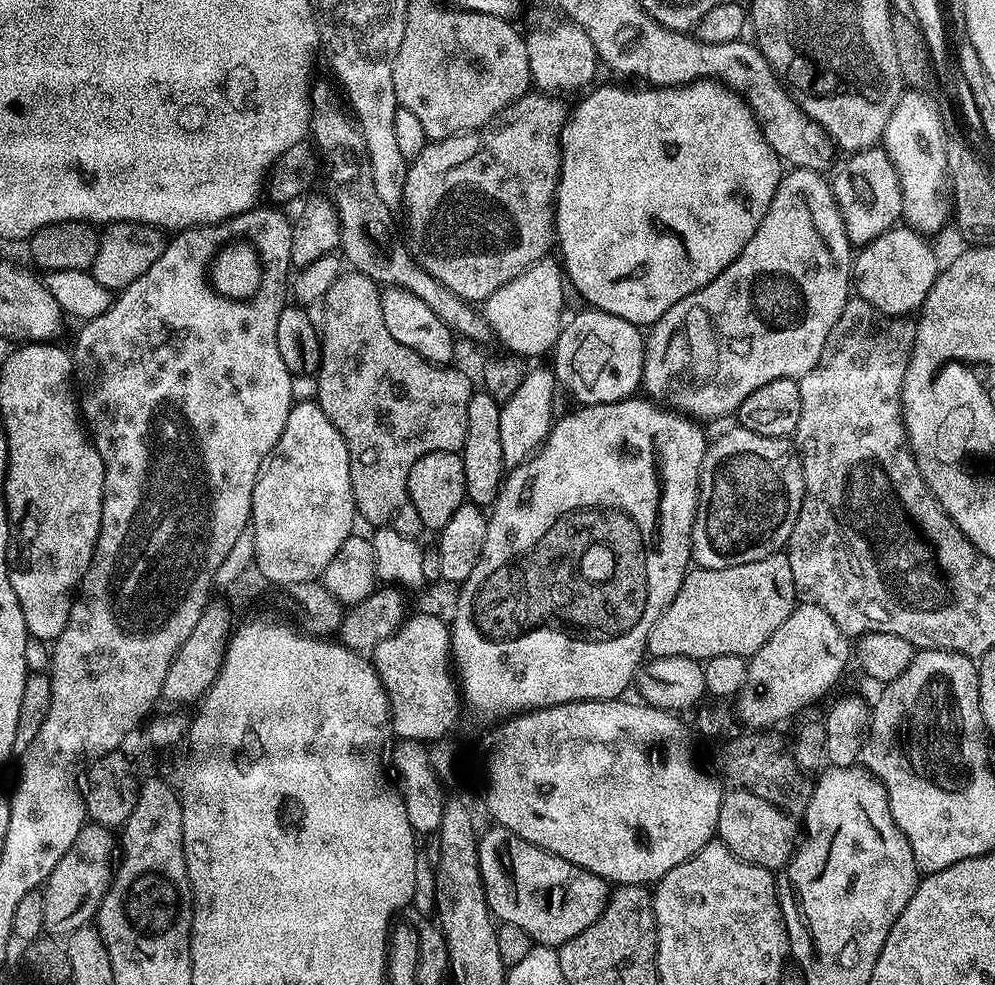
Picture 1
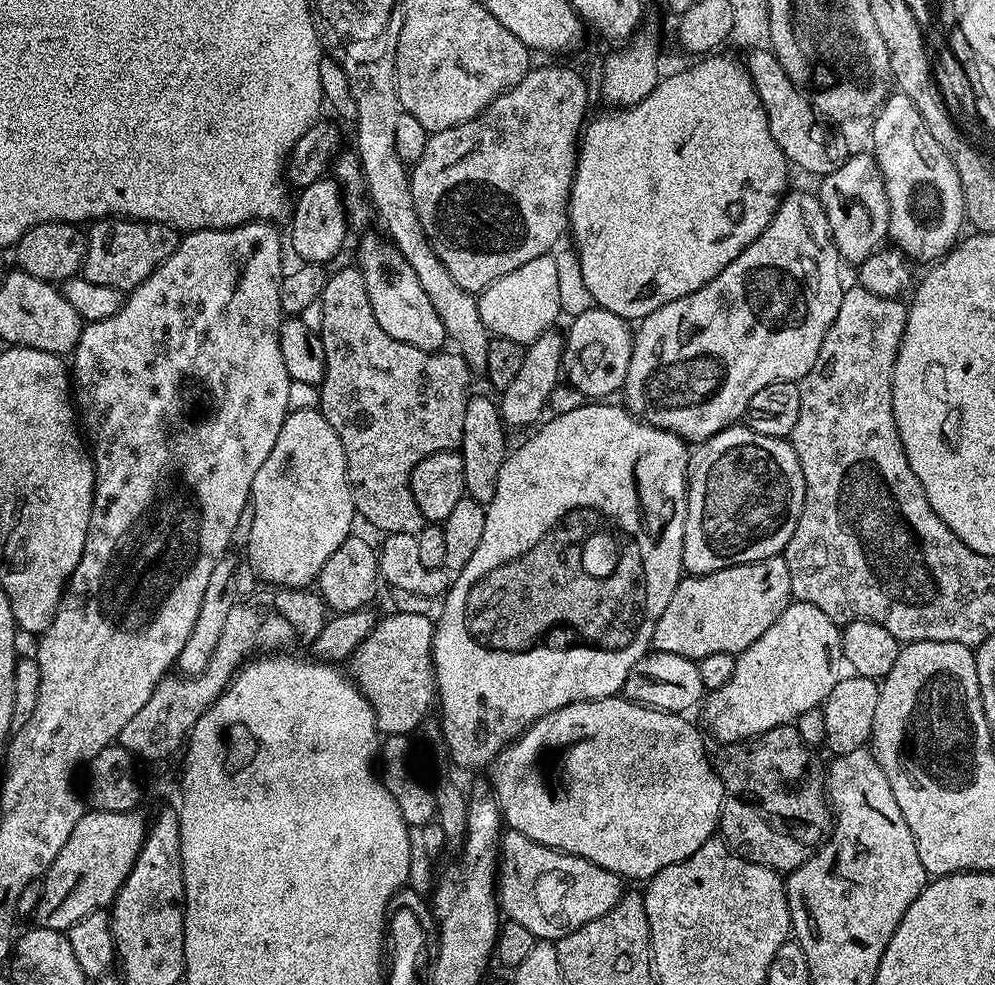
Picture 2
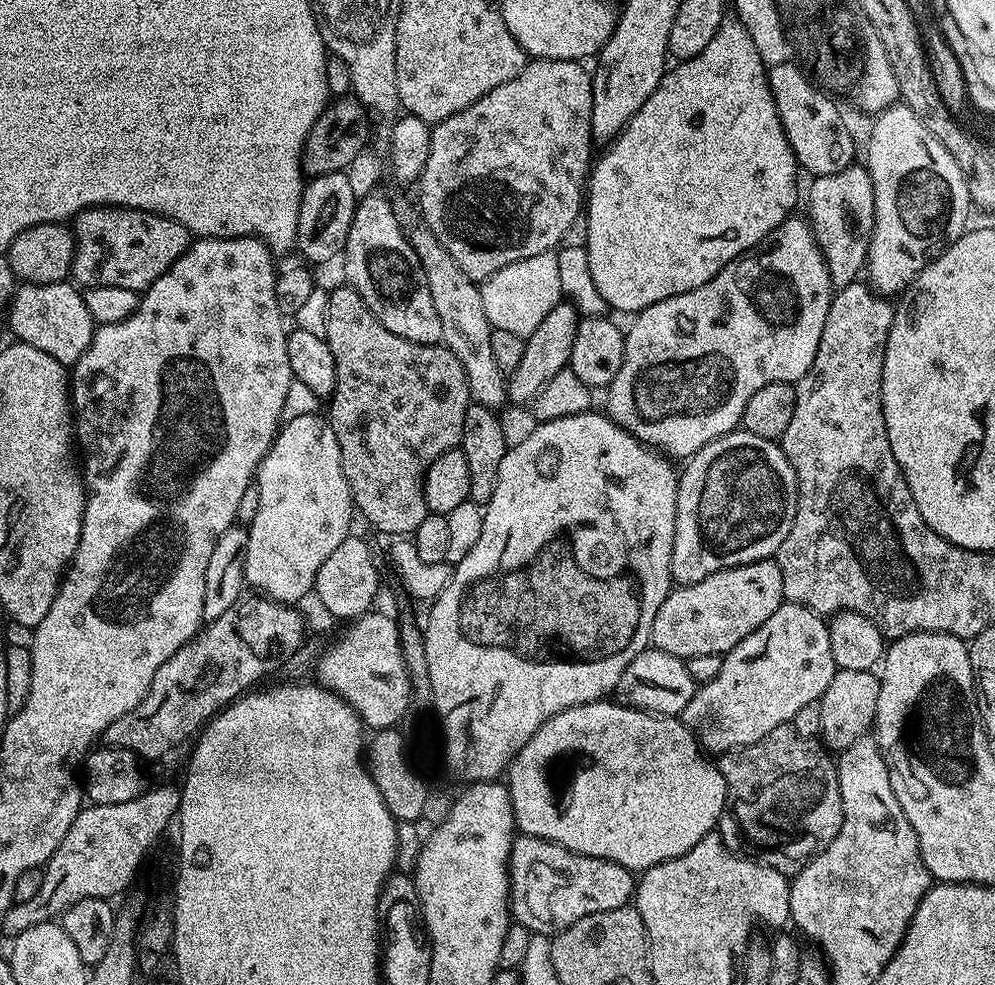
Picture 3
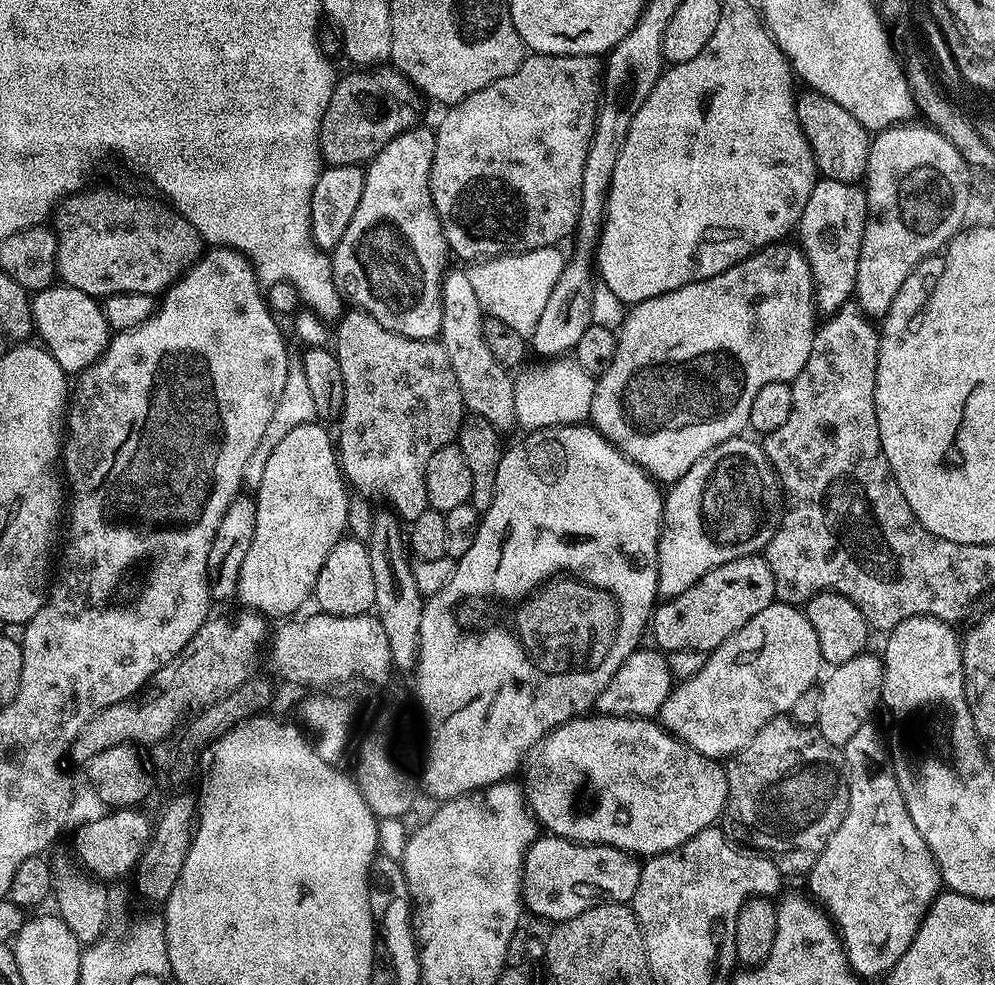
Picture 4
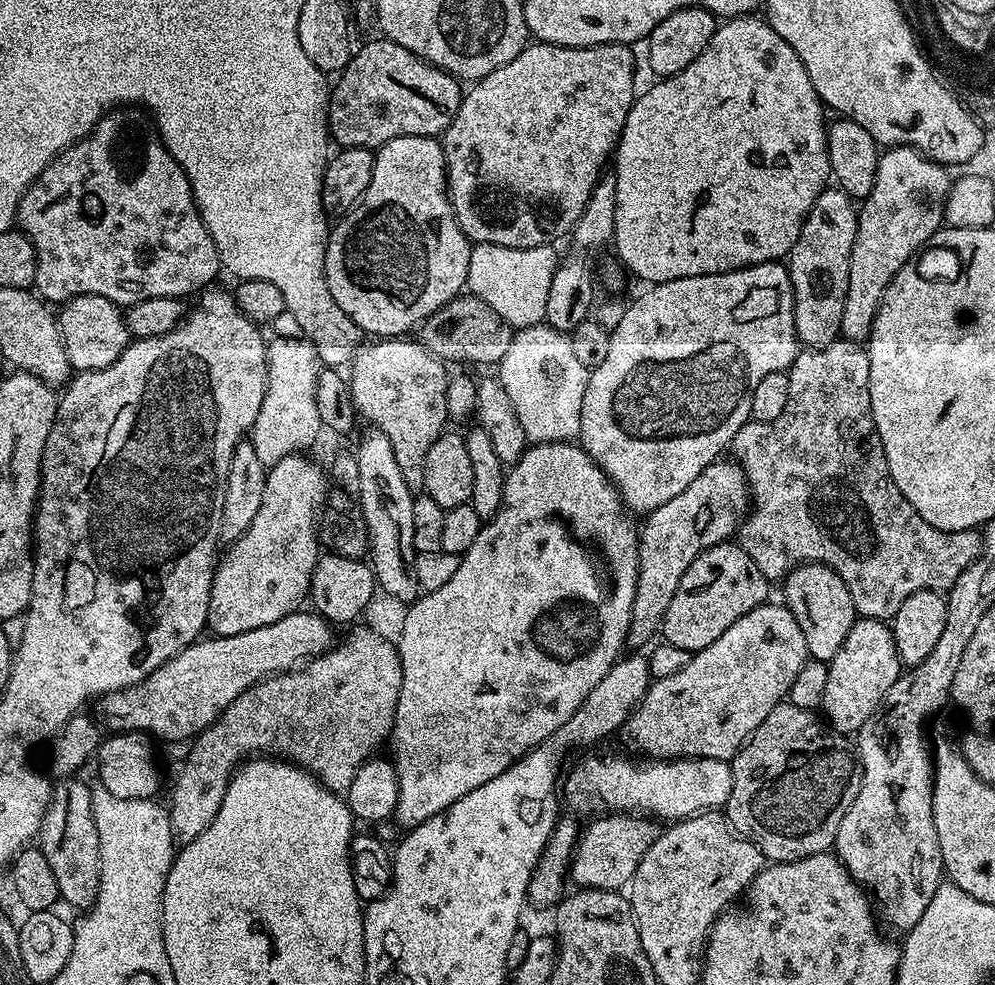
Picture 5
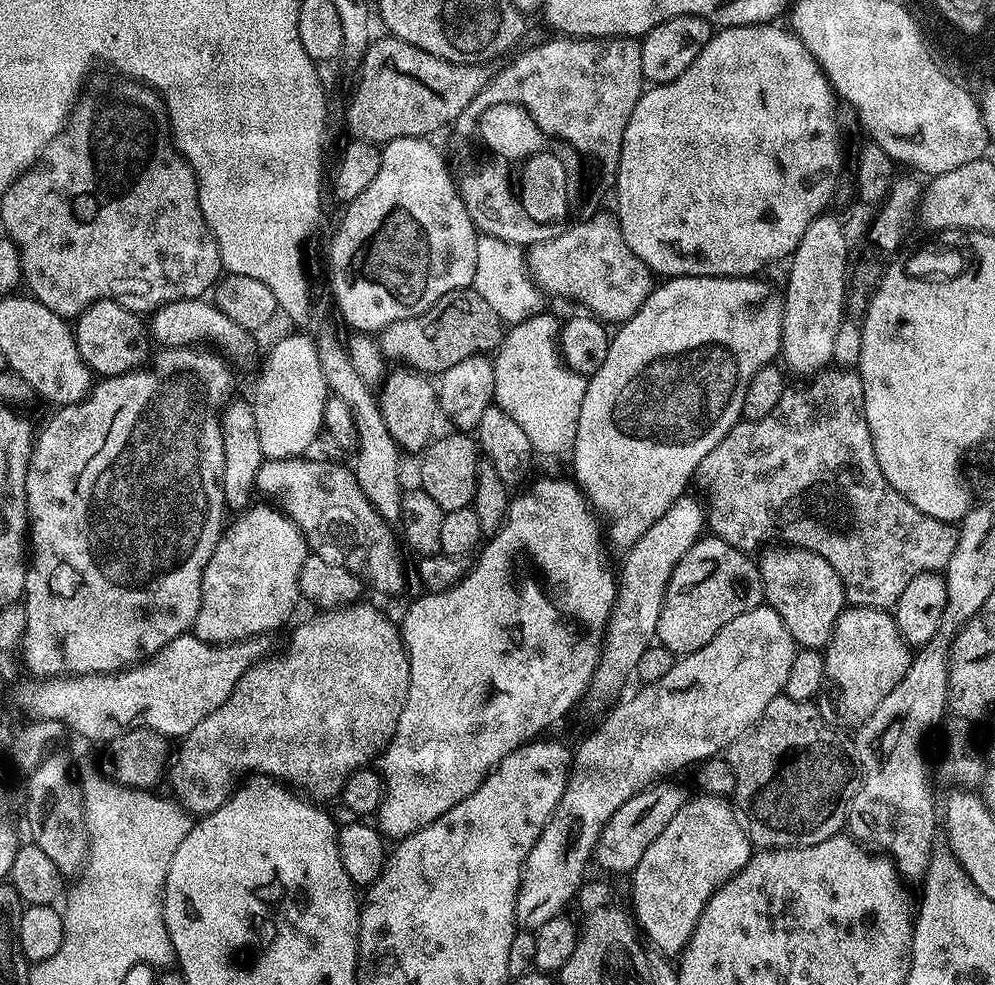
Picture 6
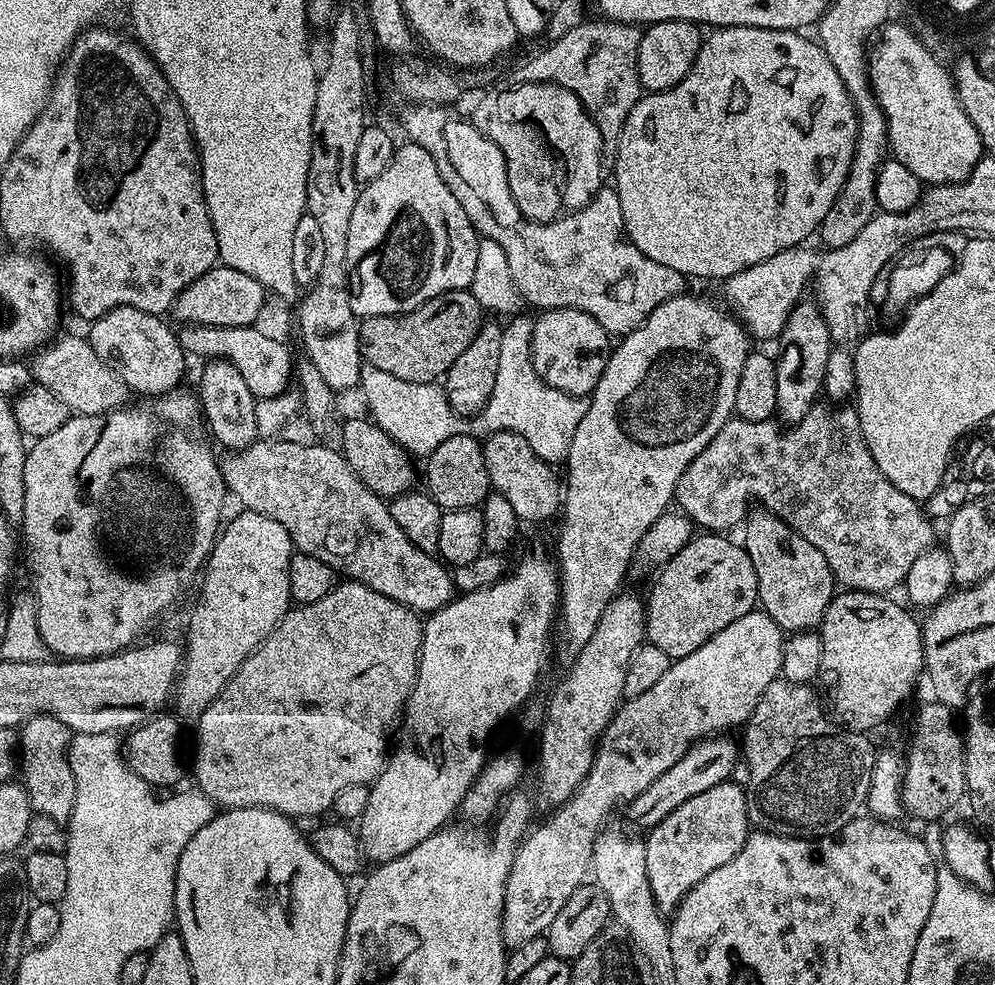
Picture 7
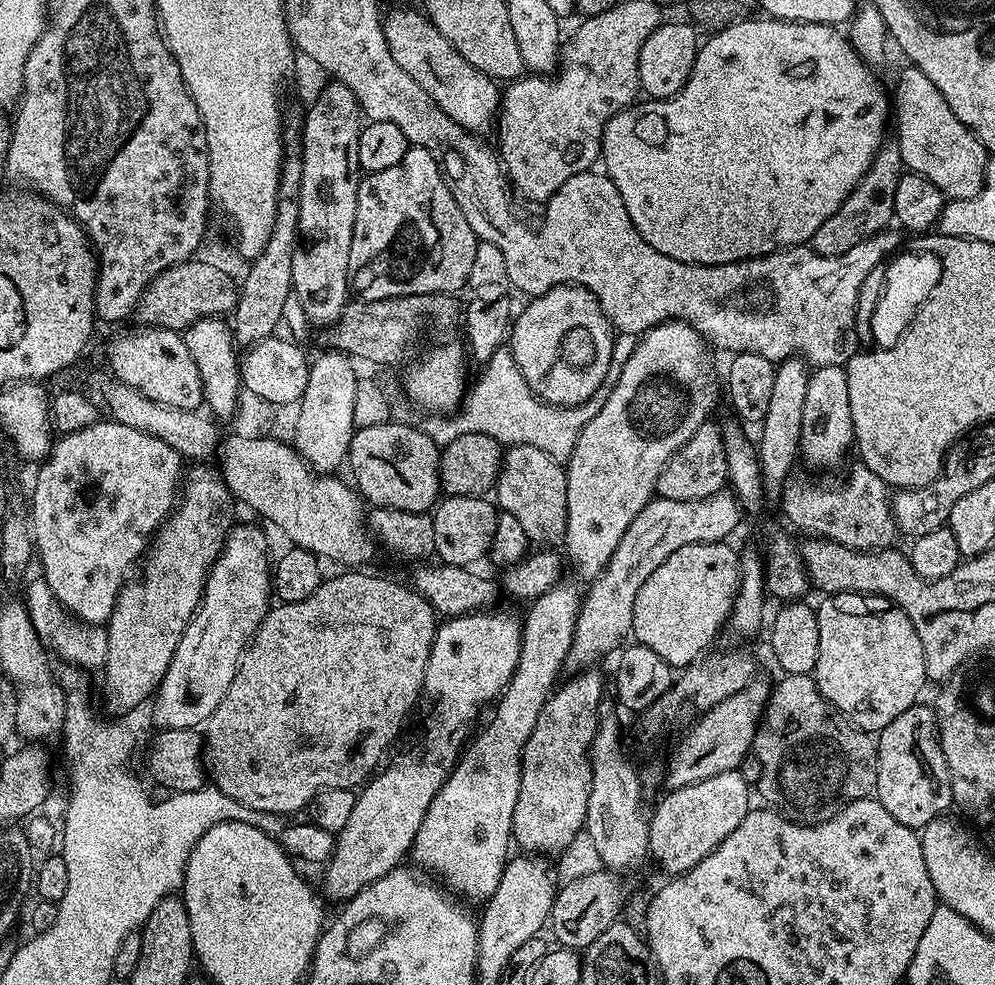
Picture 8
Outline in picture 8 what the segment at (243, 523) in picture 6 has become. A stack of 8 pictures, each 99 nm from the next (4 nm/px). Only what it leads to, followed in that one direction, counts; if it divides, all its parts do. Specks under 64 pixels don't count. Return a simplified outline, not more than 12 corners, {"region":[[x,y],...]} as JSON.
{"region":[[262,529],[229,531],[154,693],[157,729],[226,698],[272,592]]}

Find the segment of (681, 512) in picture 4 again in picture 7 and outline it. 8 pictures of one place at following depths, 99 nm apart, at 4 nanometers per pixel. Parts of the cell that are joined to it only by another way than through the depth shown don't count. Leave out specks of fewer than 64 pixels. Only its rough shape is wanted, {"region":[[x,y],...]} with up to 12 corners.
{"region":[[621,591],[552,692],[540,800],[565,804],[625,699],[644,606]]}

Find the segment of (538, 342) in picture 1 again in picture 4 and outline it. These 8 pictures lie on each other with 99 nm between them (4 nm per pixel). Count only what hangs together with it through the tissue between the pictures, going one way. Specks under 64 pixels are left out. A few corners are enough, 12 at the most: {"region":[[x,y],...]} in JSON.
{"region":[[552,245],[473,263],[491,319],[531,335],[566,256]]}

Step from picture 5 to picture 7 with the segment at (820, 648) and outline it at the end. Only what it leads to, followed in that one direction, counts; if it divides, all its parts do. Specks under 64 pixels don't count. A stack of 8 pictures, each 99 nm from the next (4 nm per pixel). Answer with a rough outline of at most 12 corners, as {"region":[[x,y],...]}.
{"region":[[749,511],[742,547],[759,607],[785,633],[819,629],[838,588],[818,546]]}

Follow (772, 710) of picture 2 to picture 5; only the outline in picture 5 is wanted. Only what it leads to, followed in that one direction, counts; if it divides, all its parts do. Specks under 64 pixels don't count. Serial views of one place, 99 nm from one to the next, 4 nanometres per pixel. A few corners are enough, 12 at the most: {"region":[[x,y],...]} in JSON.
{"region":[[783,603],[652,680],[637,753],[731,761],[810,659]]}

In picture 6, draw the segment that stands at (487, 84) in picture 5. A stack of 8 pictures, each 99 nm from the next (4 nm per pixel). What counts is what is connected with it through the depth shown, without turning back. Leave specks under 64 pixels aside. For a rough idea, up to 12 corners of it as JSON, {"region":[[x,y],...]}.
{"region":[[632,38],[556,39],[478,94],[524,100],[616,173],[646,88]]}

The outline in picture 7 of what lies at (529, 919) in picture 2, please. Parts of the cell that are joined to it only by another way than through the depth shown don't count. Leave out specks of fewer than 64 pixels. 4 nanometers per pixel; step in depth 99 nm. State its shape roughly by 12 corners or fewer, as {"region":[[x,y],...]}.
{"region":[[728,738],[698,740],[627,805],[650,830],[694,794],[725,783]]}

